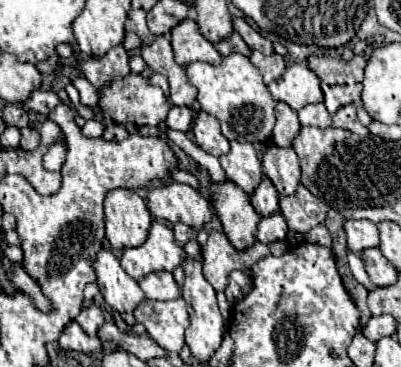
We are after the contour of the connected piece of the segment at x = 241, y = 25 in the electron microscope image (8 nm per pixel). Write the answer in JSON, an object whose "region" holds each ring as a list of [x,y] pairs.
{"region":[[[240,17],[234,19],[234,31],[238,31],[238,33],[242,35],[242,39],[246,41],[246,45],[248,45],[250,49],[258,49],[258,51],[262,51],[262,53],[266,53],[266,55],[272,55],[272,53],[274,53],[270,39],[262,37],[262,35],[260,35],[256,29],[252,29],[244,19],[240,19]]]}

